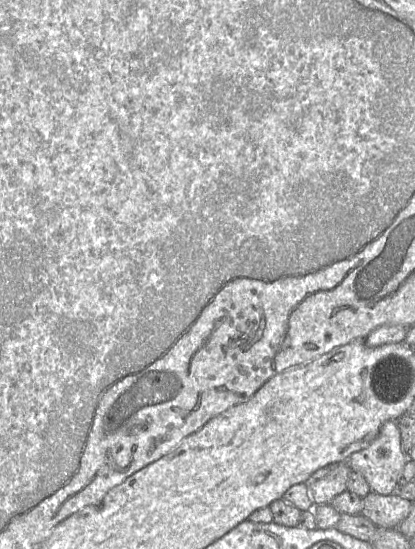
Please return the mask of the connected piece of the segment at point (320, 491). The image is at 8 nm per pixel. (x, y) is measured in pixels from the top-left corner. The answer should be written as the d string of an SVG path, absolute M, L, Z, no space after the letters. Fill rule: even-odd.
M337 462L339 466L330 475L309 482L310 496L314 505L330 504L332 499L347 490L347 481L352 471L347 462Z

